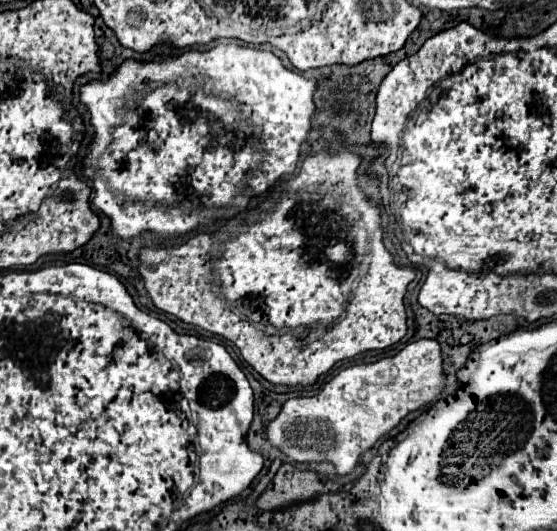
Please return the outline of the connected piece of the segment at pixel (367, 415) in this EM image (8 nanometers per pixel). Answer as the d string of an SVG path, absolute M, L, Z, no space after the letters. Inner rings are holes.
M421 338L391 358L341 370L317 396L285 402L281 414L267 426L267 436L295 462L329 460L339 474L347 474L379 436L393 430L403 416L439 396L443 386L439 344Z

